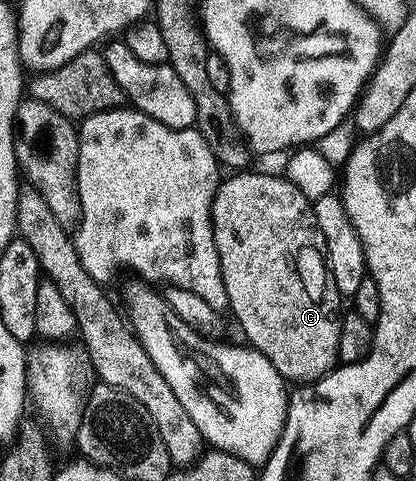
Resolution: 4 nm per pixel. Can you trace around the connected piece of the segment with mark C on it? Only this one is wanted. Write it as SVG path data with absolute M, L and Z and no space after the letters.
M235 172L224 177L215 190L215 197L211 199L211 227L213 228L213 240L217 248L217 256L221 264L221 280L225 280L225 292L227 293L227 304L229 314L239 321L239 326L243 329L243 334L248 343L254 349L260 350L266 358L277 368L277 372L288 383L291 384L314 384L318 378L325 377L330 370L335 369L339 362L337 344L339 343L341 321L341 309L339 301L341 295L336 286L331 285L327 272L325 254L321 246L321 238L315 229L315 211L312 199L306 198L285 176L279 178L275 174L251 174L252 172Z

